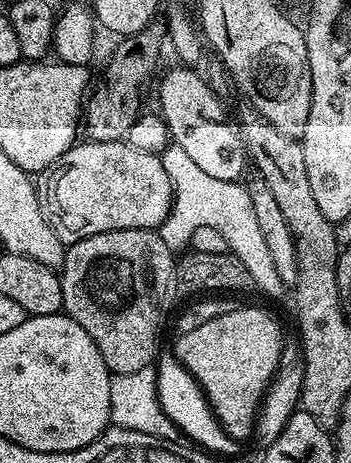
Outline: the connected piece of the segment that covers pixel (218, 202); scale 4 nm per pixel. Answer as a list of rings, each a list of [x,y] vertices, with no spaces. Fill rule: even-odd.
[[[176,144],[163,149],[160,156],[164,163],[164,171],[168,171],[174,188],[174,202],[170,214],[160,227],[166,246],[171,251],[179,251],[178,249],[182,248],[185,250],[196,227],[216,227],[216,231],[220,231],[224,234],[224,239],[228,239],[230,252],[237,255],[244,267],[248,267],[248,275],[252,275],[254,280],[254,289],[263,289],[270,297],[280,296],[284,292],[284,286],[276,266],[272,264],[268,243],[264,243],[264,233],[260,231],[259,220],[256,219],[247,186],[208,175]]]

